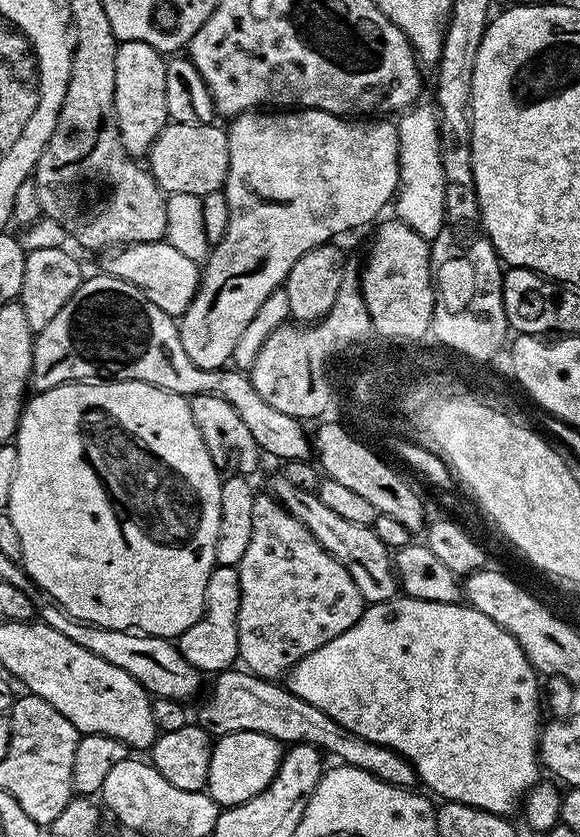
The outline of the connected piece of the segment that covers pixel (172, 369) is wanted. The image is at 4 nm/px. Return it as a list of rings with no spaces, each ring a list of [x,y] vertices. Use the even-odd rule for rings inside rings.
[[[82,282],[78,286],[78,290],[74,290],[74,294],[66,302],[66,306],[62,306],[62,310],[58,310],[58,314],[54,314],[54,318],[50,318],[50,322],[46,322],[46,326],[39,329],[35,333],[32,341],[32,379],[31,387],[36,392],[45,392],[51,388],[57,388],[63,384],[79,384],[81,382],[107,382],[109,380],[129,380],[130,382],[146,382],[150,386],[158,386],[162,390],[170,390],[179,396],[187,396],[189,398],[198,394],[214,394],[218,398],[226,398],[226,402],[230,402],[230,406],[234,406],[234,410],[238,410],[238,418],[242,418],[242,422],[246,422],[250,434],[254,434],[254,442],[258,442],[261,453],[277,456],[280,462],[290,460],[305,460],[313,455],[314,444],[304,433],[305,425],[299,420],[295,420],[290,414],[282,414],[282,410],[274,410],[274,406],[270,406],[270,402],[262,402],[262,398],[258,394],[258,390],[254,390],[254,382],[251,375],[247,371],[237,370],[235,367],[215,368],[214,370],[206,370],[202,366],[194,366],[194,362],[190,362],[186,350],[182,346],[182,338],[180,337],[179,323],[173,317],[166,315],[162,310],[158,310],[158,306],[154,306],[154,302],[150,302],[150,298],[146,298],[146,294],[142,294],[142,290],[138,290],[138,286],[133,284],[125,284],[123,282],[108,282],[112,284],[88,284]]]

